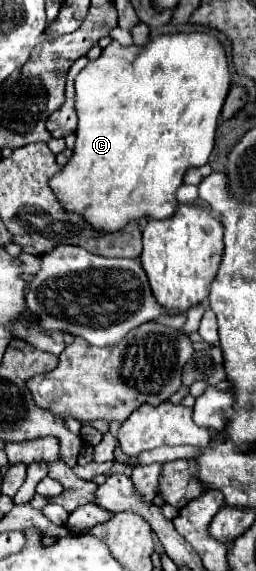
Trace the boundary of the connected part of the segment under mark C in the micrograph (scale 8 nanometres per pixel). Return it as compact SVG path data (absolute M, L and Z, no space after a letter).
M178 33L178 35L158 35L150 39L148 45L138 47L130 45L124 47L116 41L112 41L106 49L102 49L102 55L96 61L88 61L88 65L82 69L82 73L76 77L76 111L78 111L78 129L76 129L76 145L72 149L70 161L52 177L48 183L52 193L56 193L56 201L68 209L68 213L84 215L84 221L92 225L92 229L104 229L106 233L114 233L124 229L130 221L138 221L142 217L150 219L168 219L176 213L178 201L176 201L176 191L182 185L182 177L188 167L194 165L206 165L208 157L214 147L214 135L216 135L216 125L218 117L224 105L224 99L230 91L230 73L228 73L228 61L222 45L210 37L208 33Z

